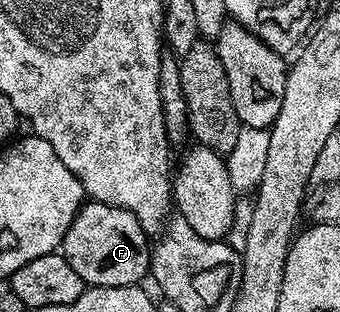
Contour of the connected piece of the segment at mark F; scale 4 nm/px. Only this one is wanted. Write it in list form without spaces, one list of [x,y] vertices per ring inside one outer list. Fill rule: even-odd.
[[[95,199],[82,203],[60,246],[65,260],[87,286],[137,286],[150,275],[151,240],[135,214]]]

